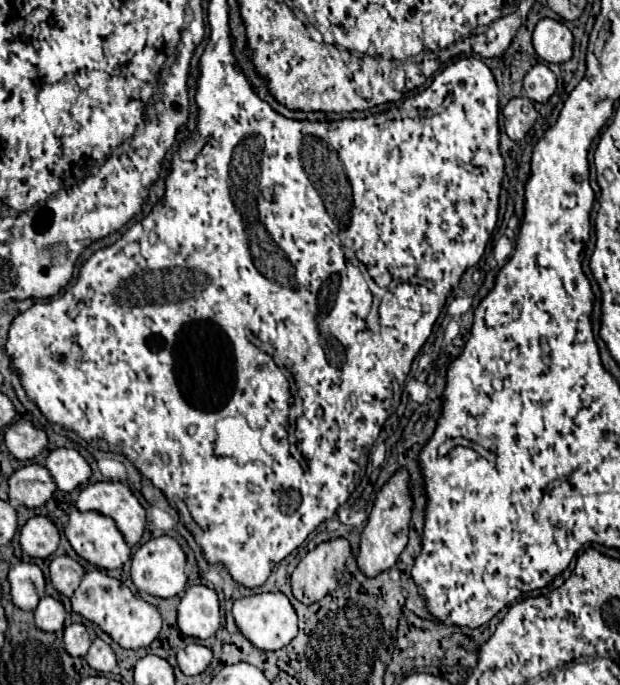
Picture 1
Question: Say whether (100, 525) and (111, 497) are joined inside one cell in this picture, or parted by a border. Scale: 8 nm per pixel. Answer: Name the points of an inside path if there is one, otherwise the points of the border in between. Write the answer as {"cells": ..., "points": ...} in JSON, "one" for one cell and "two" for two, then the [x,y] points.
{"cells":"two","points":[[77,509],[83,512],[96,510],[101,512],[101,514],[110,516],[125,539]]}

